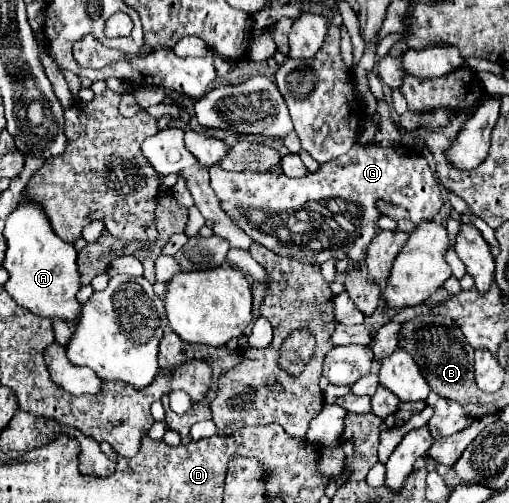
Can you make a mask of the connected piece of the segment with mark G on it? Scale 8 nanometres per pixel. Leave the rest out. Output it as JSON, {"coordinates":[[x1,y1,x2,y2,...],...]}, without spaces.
{"coordinates":[[376,143,370,145,354,145,346,155,340,155,338,159,332,159,330,163,320,165,318,171,306,173,300,179,286,177,276,171,266,173,246,173,246,171,224,171,220,167,210,167,210,181,212,189,220,199,220,207,226,211,226,215,256,243,262,243,266,249,274,251,276,255,294,257,302,263,310,265,322,265,328,259,348,259,350,269,362,267,362,261,366,257,366,249,374,235,380,231,376,225,382,213,378,211,378,201,386,201,394,207,404,207,410,211,410,221,416,225,420,221,430,221,442,207,442,189,438,179,428,167,428,161,424,155,404,147,404,145,390,145,390,147,378,147]]}

